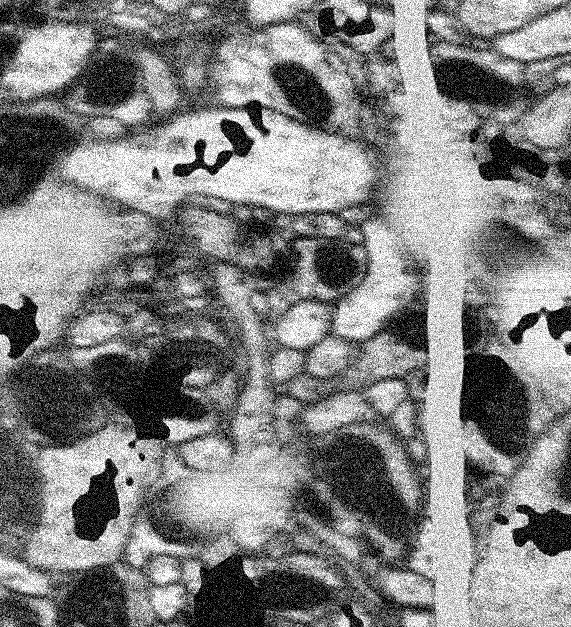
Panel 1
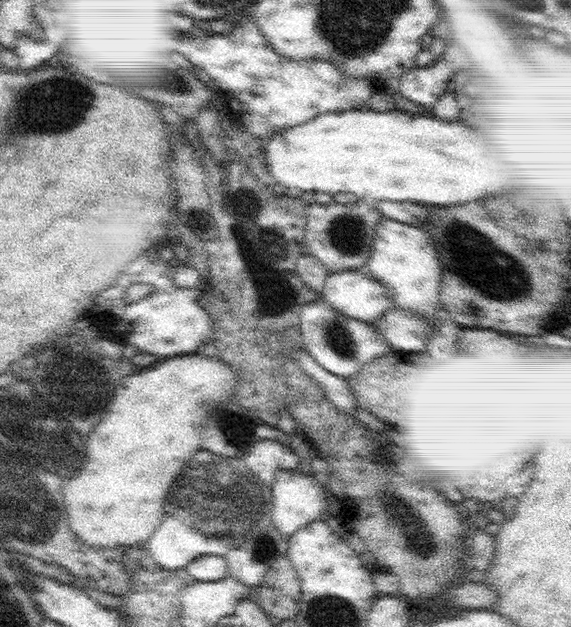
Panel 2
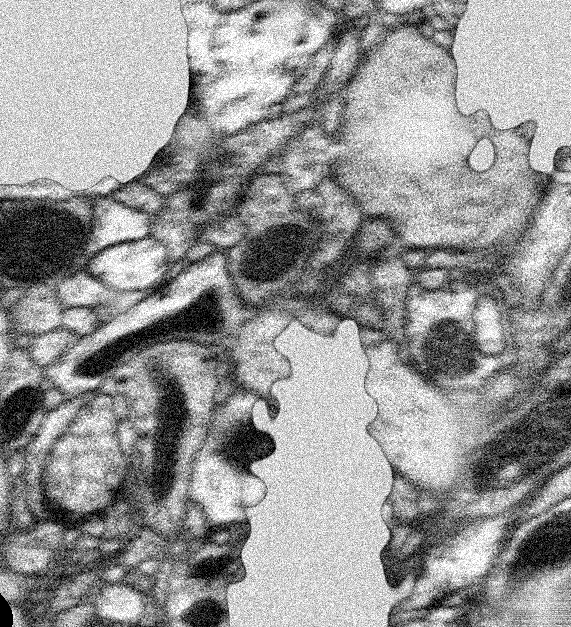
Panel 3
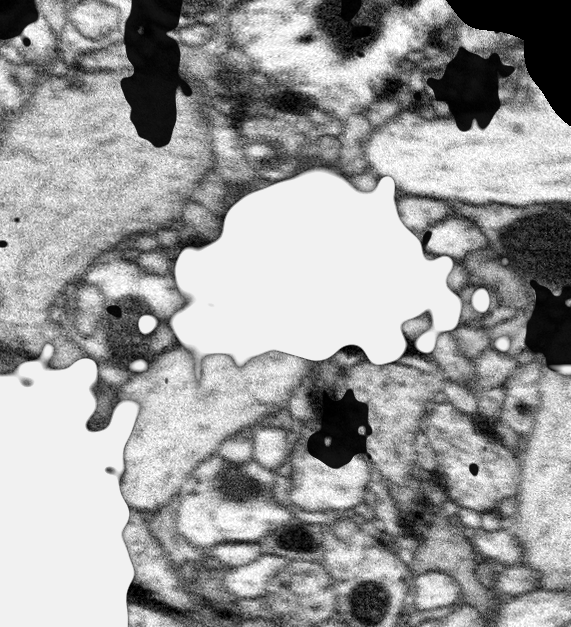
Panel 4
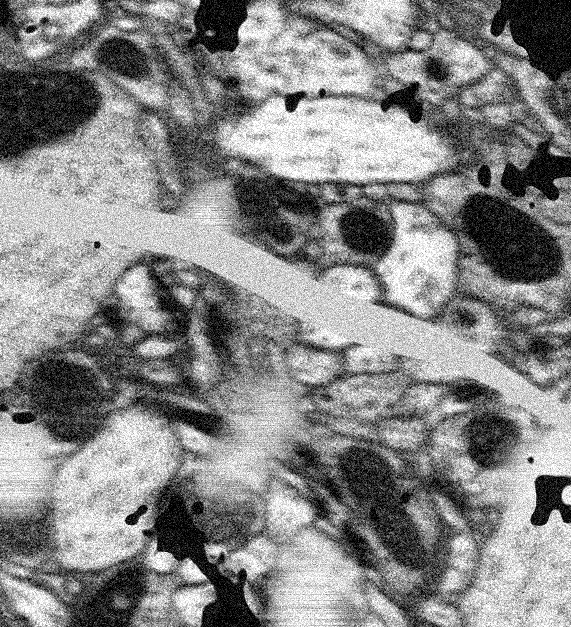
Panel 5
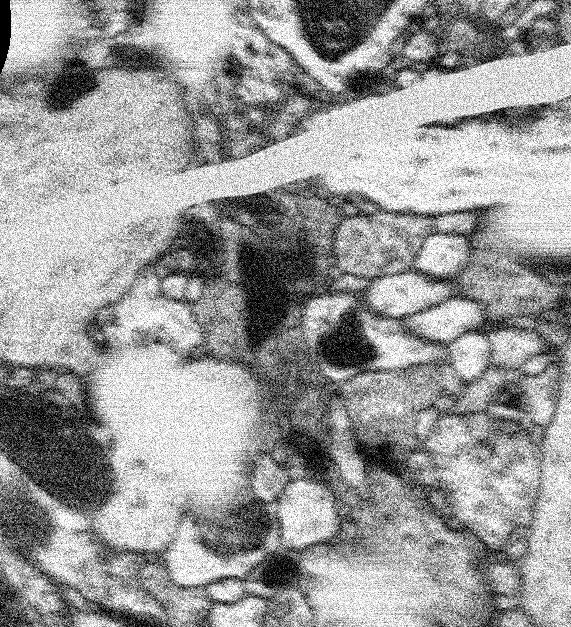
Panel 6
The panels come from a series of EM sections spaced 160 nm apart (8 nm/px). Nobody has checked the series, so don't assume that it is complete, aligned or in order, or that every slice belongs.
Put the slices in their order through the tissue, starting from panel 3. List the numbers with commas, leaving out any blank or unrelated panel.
3, 4, 6, 2, 5, 1

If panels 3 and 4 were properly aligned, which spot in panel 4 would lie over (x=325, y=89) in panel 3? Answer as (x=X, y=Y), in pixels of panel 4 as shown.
(x=251, y=98)

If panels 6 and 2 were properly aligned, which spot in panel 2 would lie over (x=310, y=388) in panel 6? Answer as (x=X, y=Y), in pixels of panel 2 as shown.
(x=321, y=378)

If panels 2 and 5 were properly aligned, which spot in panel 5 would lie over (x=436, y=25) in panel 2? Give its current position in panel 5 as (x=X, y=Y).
(x=431, y=19)

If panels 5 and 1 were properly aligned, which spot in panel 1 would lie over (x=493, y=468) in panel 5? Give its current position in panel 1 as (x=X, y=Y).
(x=498, y=444)

